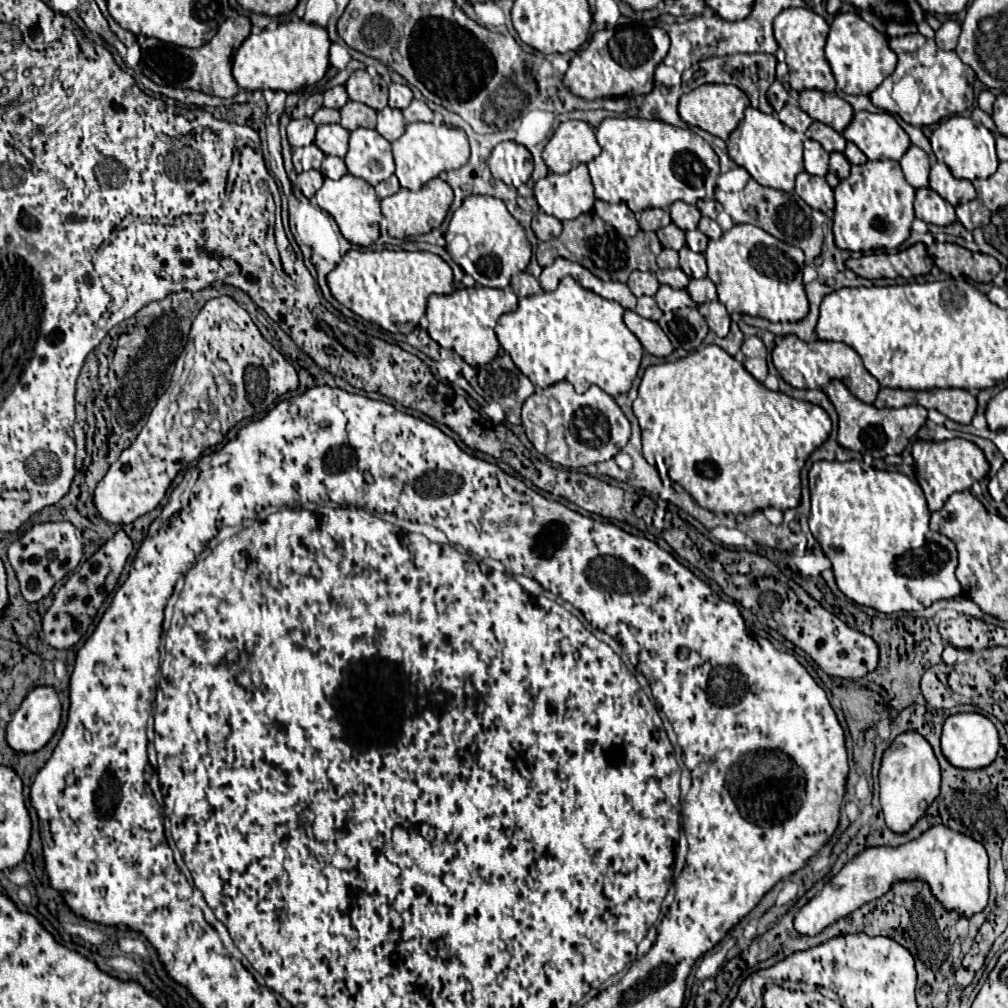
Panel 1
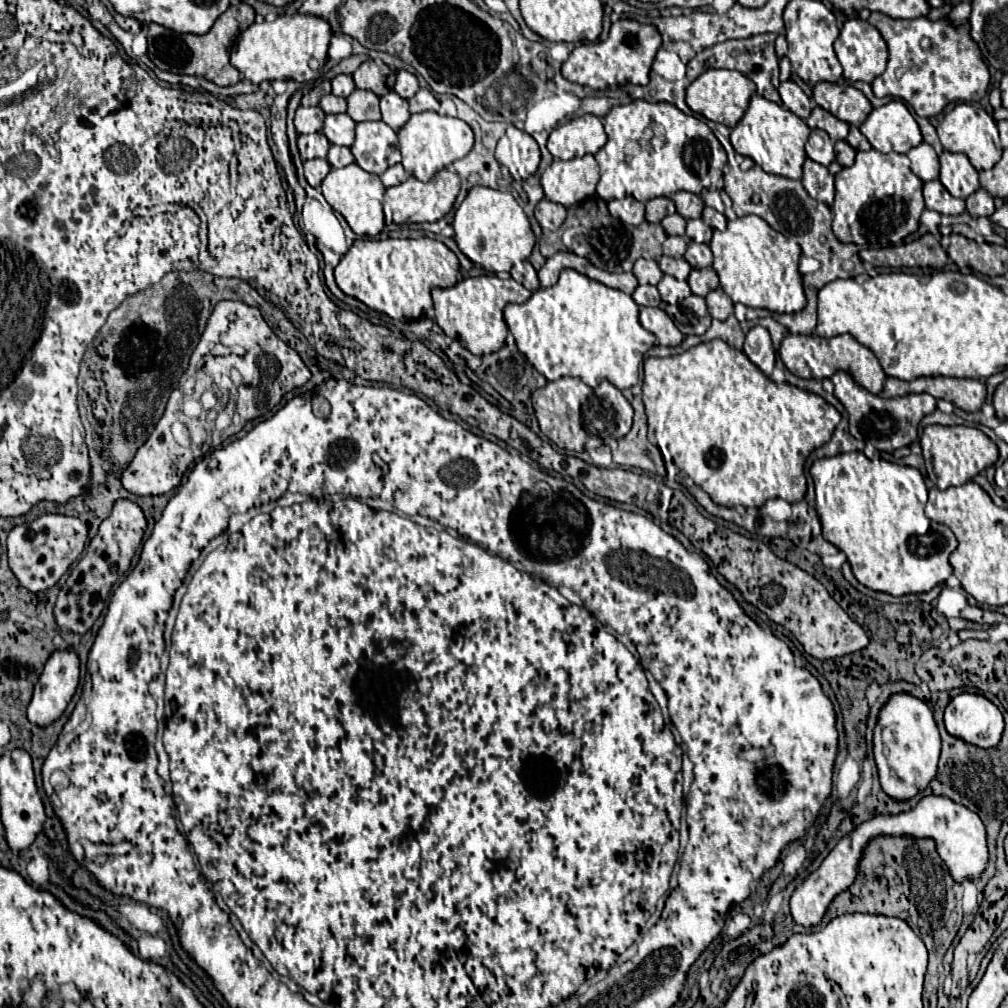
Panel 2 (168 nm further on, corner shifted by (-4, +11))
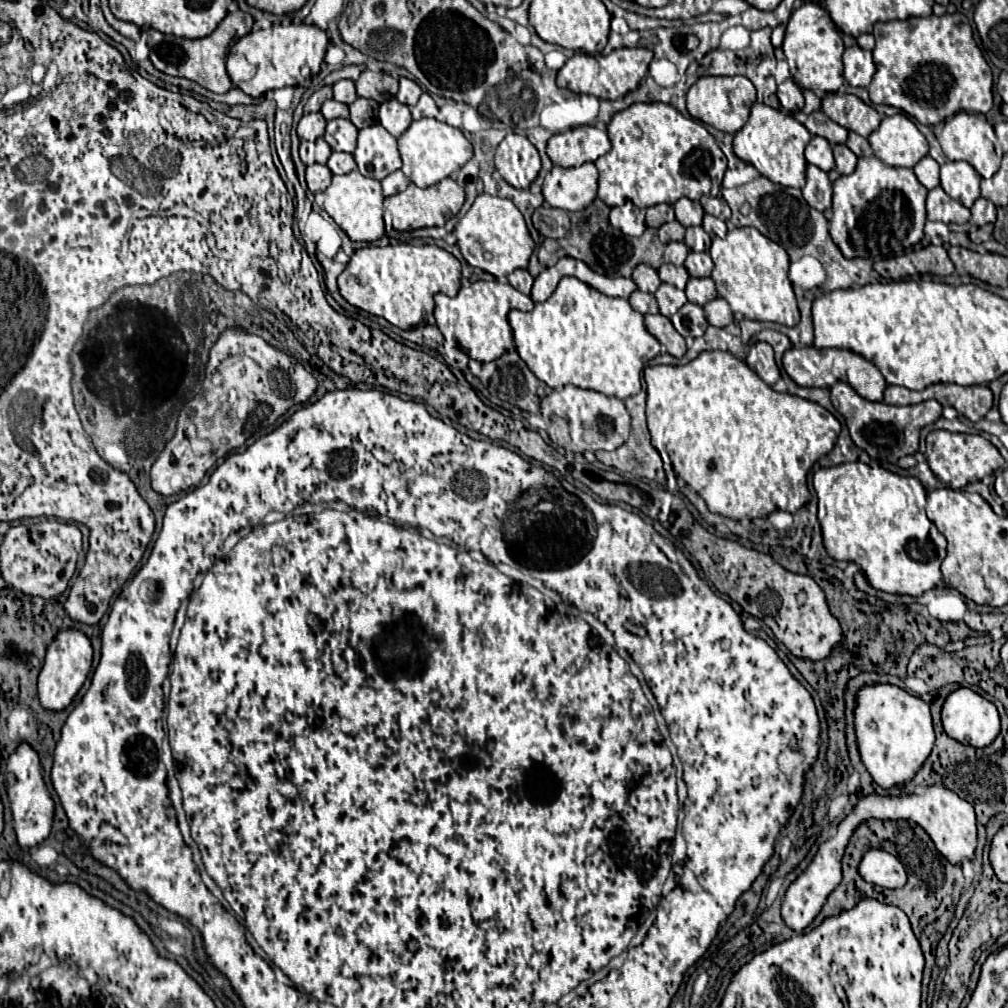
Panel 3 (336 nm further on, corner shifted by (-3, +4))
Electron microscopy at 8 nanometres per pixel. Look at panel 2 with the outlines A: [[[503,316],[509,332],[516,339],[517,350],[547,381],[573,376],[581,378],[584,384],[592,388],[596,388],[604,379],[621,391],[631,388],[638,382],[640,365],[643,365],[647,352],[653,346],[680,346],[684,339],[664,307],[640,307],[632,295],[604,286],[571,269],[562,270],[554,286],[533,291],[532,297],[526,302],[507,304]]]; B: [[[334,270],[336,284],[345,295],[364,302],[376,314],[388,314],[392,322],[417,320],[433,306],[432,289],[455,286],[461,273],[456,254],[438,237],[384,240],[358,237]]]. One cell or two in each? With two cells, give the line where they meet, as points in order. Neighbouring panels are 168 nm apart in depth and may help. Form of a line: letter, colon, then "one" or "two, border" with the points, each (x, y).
A: two, border (641, 307), (638, 311), (638, 319), (641, 325), (656, 338), (658, 343)
B: one

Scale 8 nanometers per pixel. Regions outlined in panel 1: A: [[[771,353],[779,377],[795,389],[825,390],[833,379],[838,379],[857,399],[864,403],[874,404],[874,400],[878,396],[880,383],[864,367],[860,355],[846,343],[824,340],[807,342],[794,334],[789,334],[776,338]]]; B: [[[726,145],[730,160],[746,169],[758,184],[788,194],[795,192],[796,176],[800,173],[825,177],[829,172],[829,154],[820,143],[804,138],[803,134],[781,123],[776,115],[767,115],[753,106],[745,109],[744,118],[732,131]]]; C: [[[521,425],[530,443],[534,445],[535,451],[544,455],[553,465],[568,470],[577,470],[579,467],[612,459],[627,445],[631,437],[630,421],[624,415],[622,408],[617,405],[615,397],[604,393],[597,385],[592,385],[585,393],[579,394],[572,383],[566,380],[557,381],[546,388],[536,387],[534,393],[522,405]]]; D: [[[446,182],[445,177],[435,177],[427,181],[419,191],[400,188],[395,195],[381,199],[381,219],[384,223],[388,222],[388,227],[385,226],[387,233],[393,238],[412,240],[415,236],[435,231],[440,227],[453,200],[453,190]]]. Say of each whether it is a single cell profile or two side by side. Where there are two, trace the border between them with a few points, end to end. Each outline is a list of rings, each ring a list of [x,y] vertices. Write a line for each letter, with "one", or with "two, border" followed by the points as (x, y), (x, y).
A: one
B: two, border (804, 138), (802, 140), (802, 160), (805, 171)
C: one
D: one

